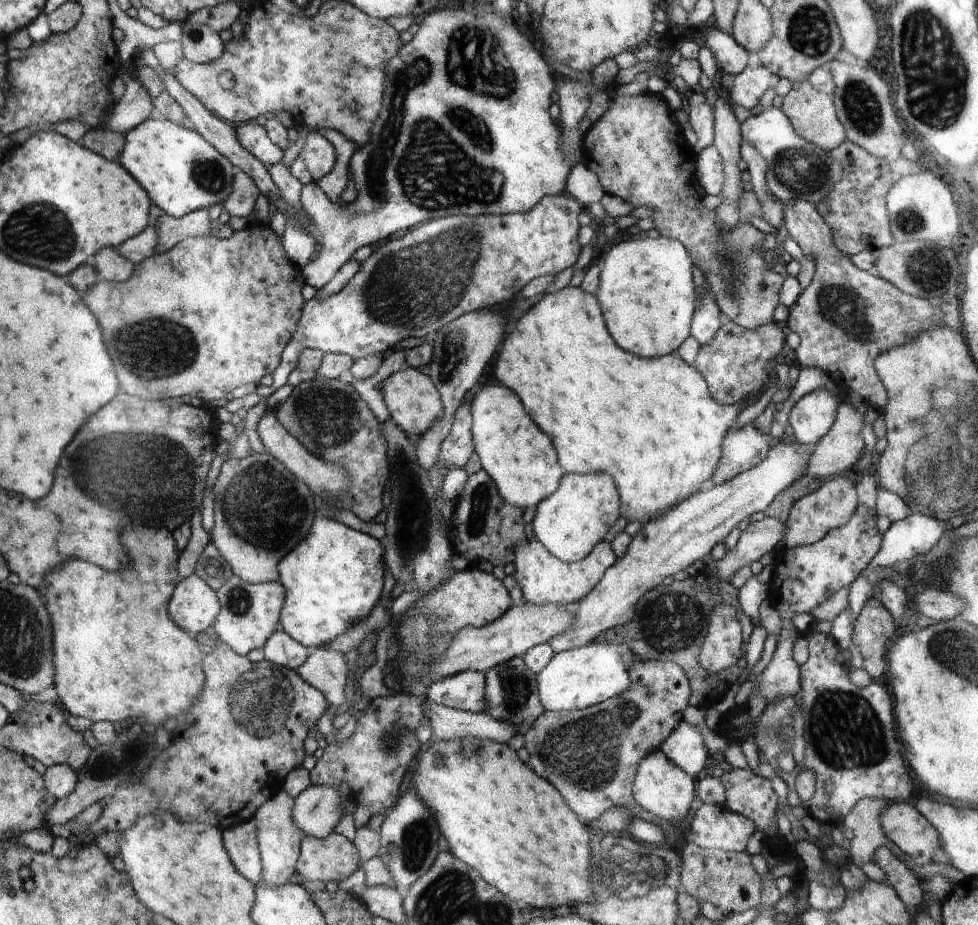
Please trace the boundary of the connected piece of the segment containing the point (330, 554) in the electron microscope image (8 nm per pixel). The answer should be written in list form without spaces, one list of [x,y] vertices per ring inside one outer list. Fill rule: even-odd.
[[[319,515],[304,542],[300,542],[278,562],[279,582],[286,590],[286,598],[279,625],[262,648],[265,660],[296,671],[306,662],[311,650],[325,647],[334,638],[362,622],[387,590],[384,586],[387,565],[383,553],[383,543],[380,540]]]

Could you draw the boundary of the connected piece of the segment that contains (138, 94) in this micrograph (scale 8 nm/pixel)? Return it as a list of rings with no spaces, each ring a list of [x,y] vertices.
[[[128,75],[124,82],[124,95],[120,96],[118,104],[112,108],[108,120],[110,126],[105,127],[106,130],[123,135],[145,122],[153,109],[153,101],[150,100],[146,88],[142,88],[142,84],[134,76]]]

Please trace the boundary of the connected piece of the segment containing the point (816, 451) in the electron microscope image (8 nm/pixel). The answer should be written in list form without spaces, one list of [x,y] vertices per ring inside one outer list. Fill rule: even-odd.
[[[843,400],[838,404],[835,422],[828,434],[811,447],[808,468],[804,474],[821,481],[827,481],[834,475],[842,474],[844,470],[848,470],[855,462],[865,461],[866,449],[862,438],[862,428],[864,428],[864,415],[854,409],[849,402]]]

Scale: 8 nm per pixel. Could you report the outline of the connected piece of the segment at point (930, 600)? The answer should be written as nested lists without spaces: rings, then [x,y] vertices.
[[[928,588],[920,594],[916,594],[914,598],[916,606],[920,608],[920,612],[924,616],[928,616],[930,621],[938,623],[940,621],[956,618],[962,612],[962,598],[950,594],[950,590],[936,590],[936,588]]]

